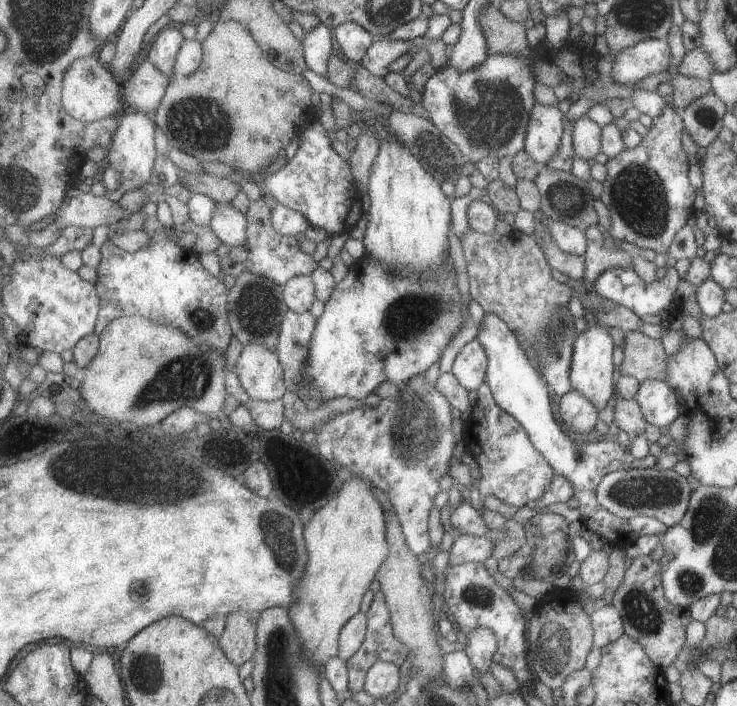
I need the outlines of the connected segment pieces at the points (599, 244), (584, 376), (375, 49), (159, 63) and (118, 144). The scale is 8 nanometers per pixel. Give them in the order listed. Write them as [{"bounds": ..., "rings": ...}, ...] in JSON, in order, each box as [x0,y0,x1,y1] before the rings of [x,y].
[{"bounds":[582,225,632,284],"rings":[[[589,225],[585,230],[586,249],[583,254],[584,270],[582,276],[592,284],[600,272],[607,269],[632,269],[632,258],[621,249],[613,250],[604,244],[604,236],[596,225]]]},{"bounds":[568,322,616,411],"rings":[[[595,322],[592,328],[586,328],[583,333],[575,336],[572,344],[572,355],[569,363],[568,379],[573,390],[580,392],[599,411],[605,408],[607,400],[615,394],[616,367],[611,360],[613,340],[606,330]]]},{"bounds":[362,38,413,77],"rings":[[[389,38],[374,42],[363,57],[362,64],[365,68],[378,77],[389,74],[389,66],[403,54],[409,52],[413,46],[411,39],[394,41]]]},{"bounds":[147,27,185,81],"rings":[[[164,27],[156,39],[147,58],[172,81],[176,76],[176,62],[185,38],[179,30]]]},{"bounds":[108,110,159,202],"rings":[[[127,110],[121,116],[119,130],[108,151],[109,166],[118,172],[121,178],[121,188],[111,196],[114,201],[123,202],[131,191],[135,191],[152,179],[154,166],[159,157],[156,145],[156,128],[153,116],[143,111]]]}]

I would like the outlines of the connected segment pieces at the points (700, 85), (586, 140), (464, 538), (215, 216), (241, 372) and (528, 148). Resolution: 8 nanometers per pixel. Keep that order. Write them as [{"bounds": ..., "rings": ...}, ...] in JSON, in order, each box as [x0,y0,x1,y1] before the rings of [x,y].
[{"bounds":[667,75,711,111],"rings":[[[677,75],[668,80],[672,86],[672,92],[667,98],[671,106],[677,111],[683,110],[696,98],[711,92],[710,82],[707,79],[696,79],[685,75]]]},{"bounds":[571,114,600,160],"rings":[[[586,114],[574,120],[571,136],[574,154],[579,158],[587,160],[600,152],[600,127]]]},{"bounds":[449,535,494,565],"rings":[[[458,535],[449,549],[449,564],[458,565],[464,562],[485,562],[492,556],[494,541],[477,535]]]},{"bounds":[206,203,248,246],"rings":[[[214,203],[214,212],[206,217],[211,230],[223,244],[241,246],[247,242],[248,218],[231,203]]]},{"bounds":[235,343,288,400],"rings":[[[257,343],[244,345],[235,371],[252,399],[281,400],[288,390],[284,366],[278,351],[273,351],[265,345]]]},{"bounds":[523,103,564,166],"rings":[[[534,103],[528,118],[523,151],[538,166],[543,166],[548,160],[551,160],[559,148],[563,122],[564,116],[556,108],[556,105],[545,107]]]}]

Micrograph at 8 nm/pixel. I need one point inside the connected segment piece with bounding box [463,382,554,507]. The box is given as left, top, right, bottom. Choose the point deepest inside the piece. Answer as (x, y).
(513, 470)

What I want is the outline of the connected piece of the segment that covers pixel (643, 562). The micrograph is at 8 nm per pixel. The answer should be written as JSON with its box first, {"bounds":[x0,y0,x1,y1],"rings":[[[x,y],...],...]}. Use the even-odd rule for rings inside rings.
{"bounds":[611,555,692,669],"rings":[[[648,555],[634,558],[611,600],[621,617],[624,633],[643,647],[647,658],[661,669],[673,664],[685,644],[685,628],[692,618],[687,608],[675,606],[665,598],[658,562]]]}

